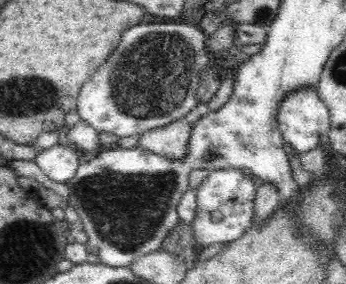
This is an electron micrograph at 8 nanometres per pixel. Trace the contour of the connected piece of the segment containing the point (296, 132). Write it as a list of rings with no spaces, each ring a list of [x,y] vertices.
[[[316,89],[298,90],[284,98],[278,112],[277,124],[283,142],[287,142],[299,156],[320,145],[320,136],[329,133],[330,116]]]

